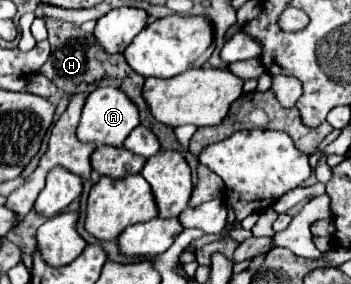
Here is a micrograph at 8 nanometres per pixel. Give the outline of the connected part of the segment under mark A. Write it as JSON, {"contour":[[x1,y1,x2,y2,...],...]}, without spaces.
{"contour":[[99,87,93,93,89,93,85,99,81,129,77,129,77,139,81,143,123,147,123,141,137,125,139,125,139,113,137,113,137,107,127,99,127,95,115,87]]}

